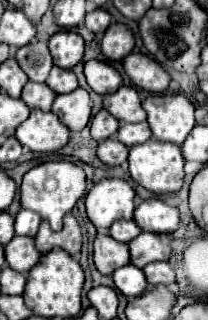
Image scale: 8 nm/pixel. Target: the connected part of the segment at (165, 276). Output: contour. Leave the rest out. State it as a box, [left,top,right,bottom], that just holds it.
[144,261,176,285]

